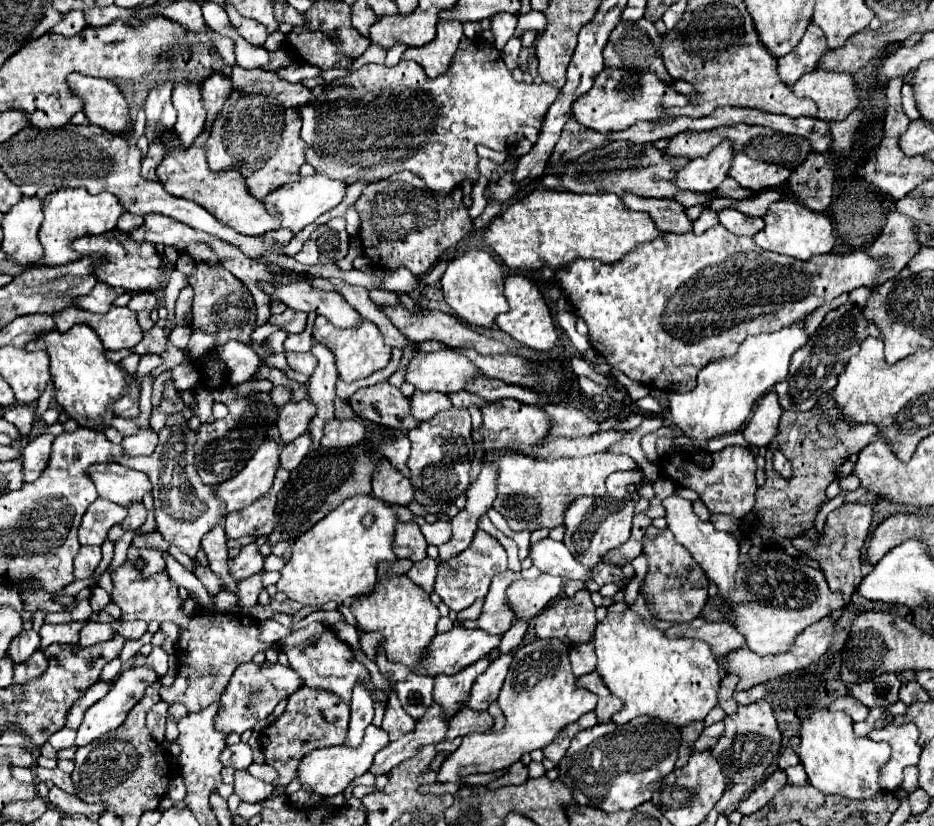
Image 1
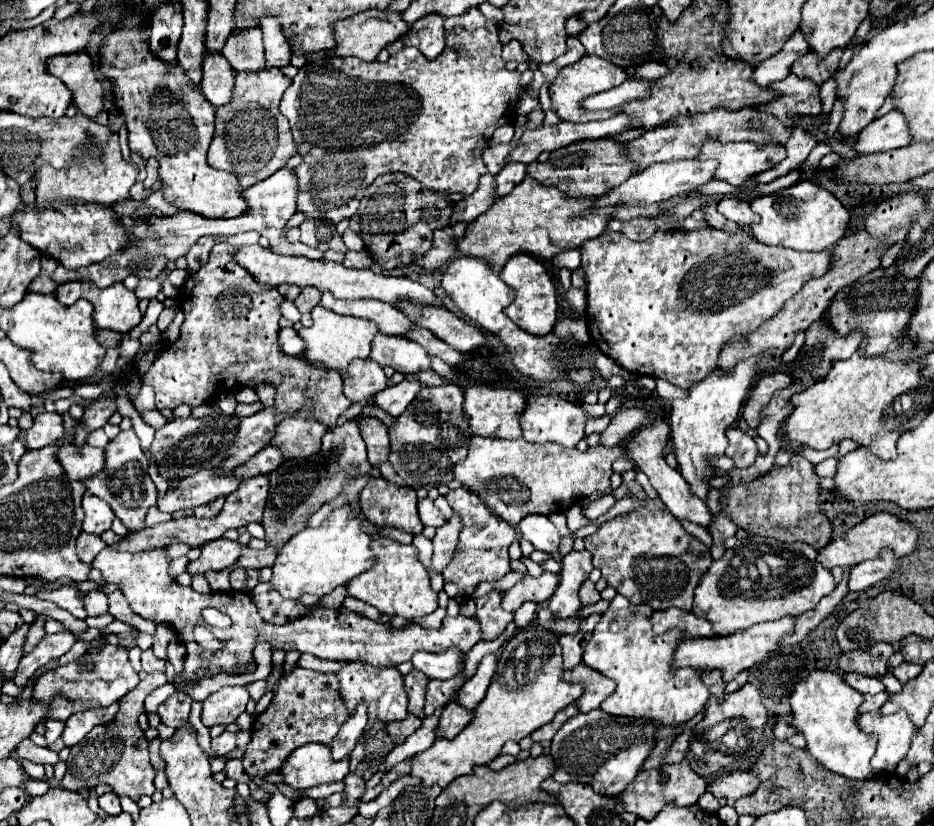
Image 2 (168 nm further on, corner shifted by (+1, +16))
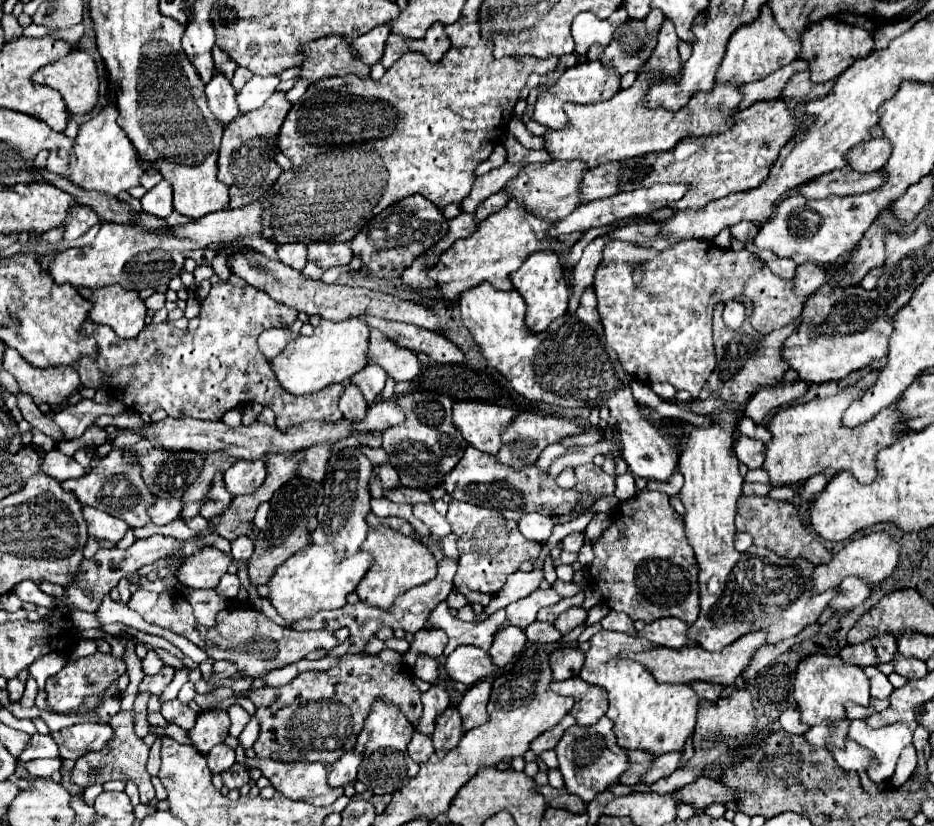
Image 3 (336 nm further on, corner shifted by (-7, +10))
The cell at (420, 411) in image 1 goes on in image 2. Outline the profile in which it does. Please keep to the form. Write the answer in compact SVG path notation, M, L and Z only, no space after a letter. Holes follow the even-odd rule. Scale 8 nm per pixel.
M403 380L401 384L389 386L383 392L379 392L379 396L375 396L373 404L377 408L383 408L383 412L387 412L389 416L399 416L405 412L405 408L409 406L409 402L415 398L415 394L423 388L423 384L419 382L407 382Z

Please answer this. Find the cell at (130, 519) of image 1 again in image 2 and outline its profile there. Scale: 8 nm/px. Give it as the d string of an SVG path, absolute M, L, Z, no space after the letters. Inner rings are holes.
M127 430L127 432L119 432L105 446L105 468L103 468L103 472L99 472L99 476L91 476L91 478L81 480L81 482L85 484L87 492L105 500L111 506L111 510L115 512L115 516L131 532L137 532L137 530L145 528L145 524L143 524L145 514L157 502L157 490L155 490L155 484L153 484L147 468L149 468L149 462L141 450L137 434L133 430Z

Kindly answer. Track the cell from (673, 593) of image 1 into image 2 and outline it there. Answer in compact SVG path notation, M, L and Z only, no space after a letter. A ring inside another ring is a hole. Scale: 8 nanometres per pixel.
M631 480L627 488L633 498L639 498L645 504L639 510L605 522L595 534L585 538L585 548L593 554L593 566L599 568L607 584L631 604L649 604L653 610L671 606L691 610L693 590L713 562L709 548L687 534L659 498L647 498L639 482Z

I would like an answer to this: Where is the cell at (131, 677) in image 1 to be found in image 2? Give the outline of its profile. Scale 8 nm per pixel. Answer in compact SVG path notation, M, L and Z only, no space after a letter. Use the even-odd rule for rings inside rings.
M111 704L109 708L103 708L103 710L85 710L85 712L79 712L77 716L71 716L65 722L65 730L61 734L61 740L65 742L67 748L71 748L77 742L81 742L95 726L111 722L115 714L117 714L117 704Z

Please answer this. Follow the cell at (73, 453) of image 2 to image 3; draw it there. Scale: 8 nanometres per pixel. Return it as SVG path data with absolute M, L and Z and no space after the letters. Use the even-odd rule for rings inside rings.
M53 448L53 450L49 450L45 454L43 464L41 464L41 470L45 474L51 474L53 478L59 478L61 482L63 480L71 480L71 478L85 476L85 468L81 464L77 464L73 456L65 456L57 448Z

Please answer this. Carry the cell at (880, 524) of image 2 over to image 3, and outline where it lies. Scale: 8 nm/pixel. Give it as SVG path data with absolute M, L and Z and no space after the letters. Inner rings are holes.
M871 532L857 540L851 540L843 550L839 550L829 564L821 564L815 568L815 592L825 592L829 588L837 588L847 576L861 576L869 582L881 582L893 574L899 564L901 544L891 538L887 532Z

